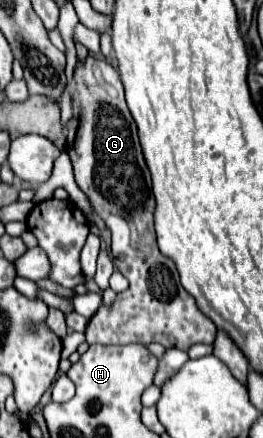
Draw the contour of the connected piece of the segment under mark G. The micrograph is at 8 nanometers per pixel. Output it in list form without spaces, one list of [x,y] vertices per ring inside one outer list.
[[[92,55],[86,61],[76,61],[74,67],[74,93],[72,93],[72,117],[66,123],[68,131],[68,145],[66,153],[70,155],[74,177],[78,187],[88,195],[96,215],[108,225],[112,231],[112,245],[110,253],[114,259],[116,269],[128,279],[130,287],[124,293],[118,293],[112,305],[102,305],[96,315],[90,319],[86,329],[88,345],[128,345],[128,343],[162,343],[164,347],[176,349],[190,349],[190,345],[204,343],[212,345],[216,337],[216,325],[208,321],[206,315],[198,309],[194,297],[182,289],[178,281],[178,269],[170,257],[164,257],[156,243],[154,233],[154,193],[150,189],[150,171],[146,169],[144,153],[140,147],[136,123],[130,115],[130,109],[124,99],[124,87],[120,81],[118,71],[104,59],[96,59]]]

